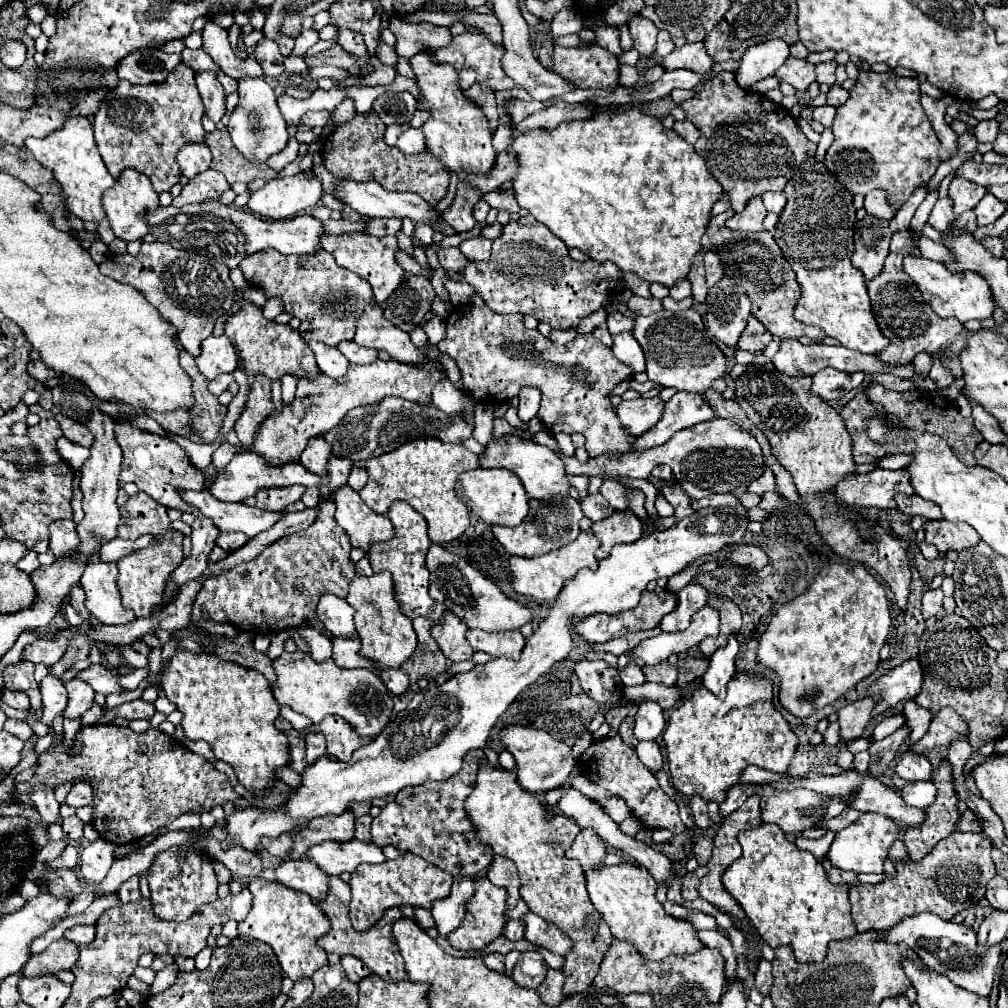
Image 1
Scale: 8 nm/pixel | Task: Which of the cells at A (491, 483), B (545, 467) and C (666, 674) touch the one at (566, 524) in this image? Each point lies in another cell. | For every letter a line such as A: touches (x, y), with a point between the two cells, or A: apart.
A: touches (517, 524)
B: touches (548, 496)
C: apart

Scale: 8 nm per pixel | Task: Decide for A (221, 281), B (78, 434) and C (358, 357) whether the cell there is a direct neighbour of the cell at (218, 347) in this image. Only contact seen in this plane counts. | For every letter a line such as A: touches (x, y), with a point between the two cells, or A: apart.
A: touches (200, 345)
B: apart
C: apart

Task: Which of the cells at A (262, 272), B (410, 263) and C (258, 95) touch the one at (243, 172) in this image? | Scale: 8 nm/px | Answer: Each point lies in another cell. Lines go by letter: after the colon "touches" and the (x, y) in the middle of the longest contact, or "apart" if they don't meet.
A: apart
B: apart
C: touches (240, 151)

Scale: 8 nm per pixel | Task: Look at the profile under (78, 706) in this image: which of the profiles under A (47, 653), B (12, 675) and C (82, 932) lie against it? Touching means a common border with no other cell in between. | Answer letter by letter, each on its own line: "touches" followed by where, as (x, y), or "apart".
A: apart
B: apart
C: apart

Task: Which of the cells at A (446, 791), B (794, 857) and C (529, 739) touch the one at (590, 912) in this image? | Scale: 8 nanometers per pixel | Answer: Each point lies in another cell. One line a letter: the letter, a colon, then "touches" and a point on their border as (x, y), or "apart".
A: touches (468, 817)
B: apart
C: touches (524, 788)

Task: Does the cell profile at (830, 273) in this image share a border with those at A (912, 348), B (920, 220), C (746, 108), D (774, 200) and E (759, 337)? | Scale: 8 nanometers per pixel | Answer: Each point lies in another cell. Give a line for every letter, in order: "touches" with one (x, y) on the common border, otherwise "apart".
A: touches (875, 320)
B: apart
C: touches (796, 171)
D: touches (784, 203)
E: apart

